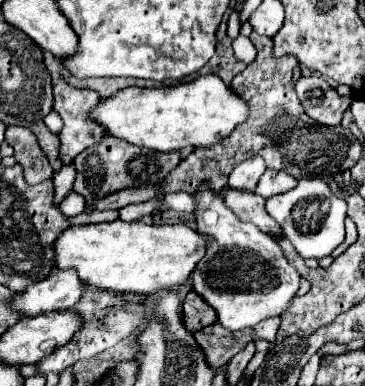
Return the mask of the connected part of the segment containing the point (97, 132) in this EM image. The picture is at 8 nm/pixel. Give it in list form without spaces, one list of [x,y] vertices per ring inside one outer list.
[[[45,54],[45,66],[49,68],[49,72],[53,76],[53,86],[55,86],[55,106],[53,106],[53,110],[63,120],[63,130],[59,134],[59,140],[61,140],[61,160],[63,160],[63,164],[71,164],[77,154],[81,154],[89,146],[99,144],[101,138],[105,136],[105,130],[99,124],[93,124],[89,120],[89,112],[99,104],[99,96],[93,90],[77,90],[73,86],[69,86],[65,80],[61,80],[61,76],[59,76],[61,62],[57,62],[57,58],[53,54]]]

